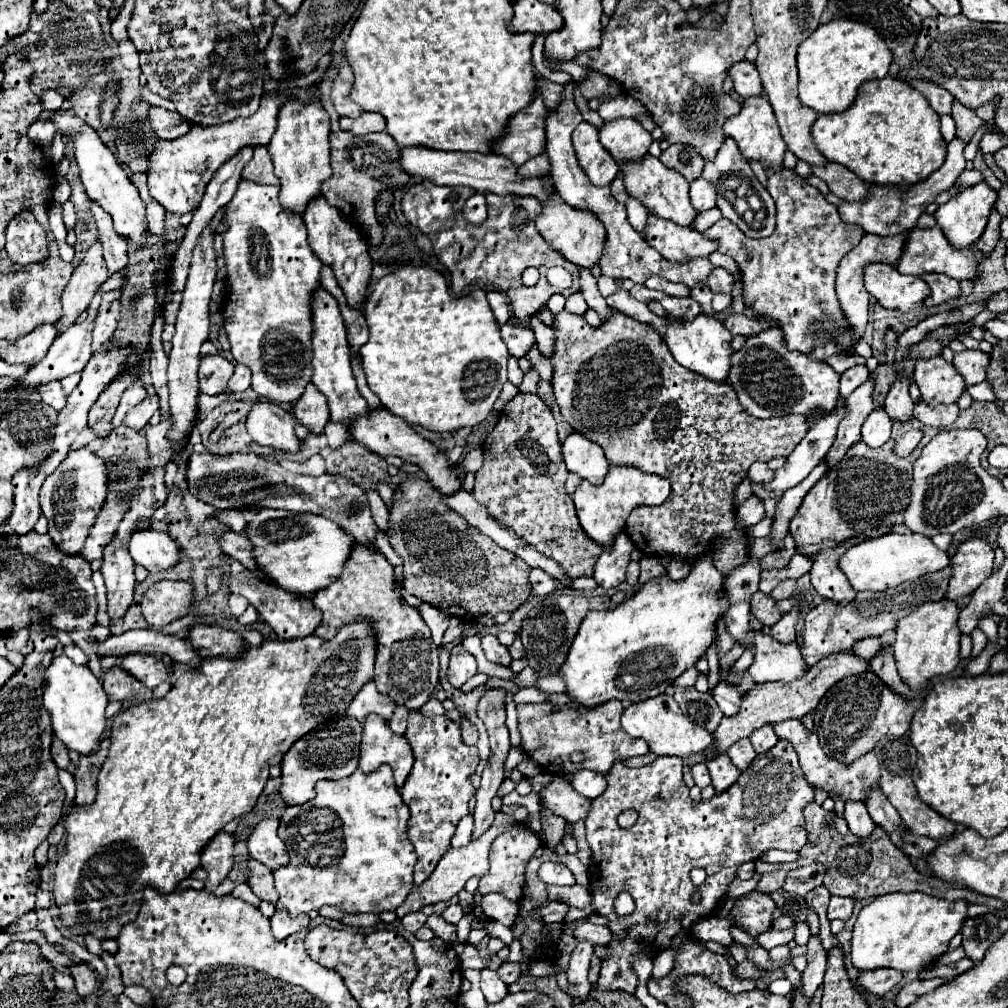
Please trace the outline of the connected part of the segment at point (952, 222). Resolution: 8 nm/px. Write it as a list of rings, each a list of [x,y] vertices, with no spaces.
[[[980,182],[972,188],[964,188],[956,198],[938,206],[934,218],[954,248],[962,250],[976,244],[986,228],[996,196],[992,188]]]

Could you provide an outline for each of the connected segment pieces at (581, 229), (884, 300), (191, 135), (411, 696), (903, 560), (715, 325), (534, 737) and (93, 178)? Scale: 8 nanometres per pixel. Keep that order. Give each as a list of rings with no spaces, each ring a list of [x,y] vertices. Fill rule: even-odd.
[[[554,192],[548,200],[542,202],[542,212],[536,216],[536,230],[550,242],[554,250],[558,250],[568,262],[584,268],[592,268],[598,264],[602,256],[602,244],[604,244],[604,226],[600,226],[600,220],[596,214],[588,210],[576,210],[562,202],[560,194]]]
[[[872,262],[864,268],[864,284],[884,308],[898,308],[902,312],[914,304],[920,306],[928,296],[928,284],[922,278],[900,274],[882,262]]]
[[[310,72],[310,74],[302,76],[296,84],[292,84],[288,90],[284,90],[280,96],[276,94],[276,90],[270,90],[268,94],[264,94],[258,112],[248,118],[236,118],[232,122],[226,122],[220,126],[210,126],[210,128],[192,126],[192,130],[188,134],[184,134],[176,140],[158,140],[154,150],[148,156],[150,196],[156,202],[160,202],[168,212],[184,214],[184,212],[194,210],[200,204],[204,186],[210,182],[210,178],[214,176],[214,172],[220,168],[222,162],[226,162],[232,154],[236,154],[236,150],[240,150],[240,146],[248,146],[248,144],[266,146],[270,142],[272,130],[276,128],[276,110],[280,106],[280,98],[284,98],[284,94],[296,94],[300,98],[306,98],[306,88],[318,86],[320,80],[322,78],[318,78],[316,72]]]
[[[354,544],[350,558],[344,562],[342,576],[312,594],[312,606],[322,612],[322,622],[314,634],[322,640],[332,640],[338,628],[346,622],[352,622],[358,616],[372,620],[378,636],[374,682],[378,690],[388,694],[396,704],[416,710],[428,700],[428,694],[438,682],[438,646],[430,640],[430,628],[424,624],[420,612],[412,606],[400,604],[392,590],[392,582],[394,568],[386,556],[372,550],[368,544]]]
[[[894,532],[872,538],[872,540],[864,540],[864,542],[852,546],[838,560],[838,568],[846,574],[850,586],[854,590],[874,590],[874,592],[896,588],[898,584],[902,584],[906,580],[914,580],[914,578],[920,578],[924,574],[942,570],[948,564],[950,564],[948,554],[938,550],[928,536],[894,534]]]
[[[668,314],[664,316],[666,322],[666,332],[664,332],[664,340],[674,356],[674,360],[678,364],[682,364],[684,368],[704,374],[710,380],[722,382],[728,376],[730,370],[730,354],[734,352],[730,348],[730,340],[732,334],[724,328],[722,322],[718,322],[714,316],[708,314],[698,314],[692,320],[684,320],[684,318],[670,318]]]
[[[606,702],[600,710],[568,710],[568,706],[564,706],[552,714],[546,714],[546,704],[518,704],[516,708],[522,748],[550,774],[570,774],[582,768],[606,774],[608,766],[616,760],[648,754],[648,744],[644,740],[636,740],[620,730],[622,702]],[[572,752],[582,752],[584,762],[572,762]]]
[[[54,110],[48,118],[56,130],[64,136],[68,136],[74,144],[74,160],[80,170],[80,178],[84,182],[86,194],[96,200],[114,220],[114,228],[120,232],[120,236],[126,236],[134,240],[136,246],[144,246],[144,232],[146,232],[146,218],[144,218],[144,202],[138,196],[138,188],[128,180],[128,174],[122,170],[120,162],[116,160],[114,152],[100,140],[98,132],[88,126],[80,116],[76,116],[74,110]]]

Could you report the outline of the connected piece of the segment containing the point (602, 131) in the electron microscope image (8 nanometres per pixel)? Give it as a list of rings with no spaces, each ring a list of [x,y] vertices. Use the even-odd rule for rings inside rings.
[[[634,118],[608,120],[598,128],[598,136],[600,136],[600,142],[616,158],[617,163],[620,162],[620,158],[626,158],[626,156],[644,154],[652,144],[650,132],[644,130],[640,122],[636,122]]]

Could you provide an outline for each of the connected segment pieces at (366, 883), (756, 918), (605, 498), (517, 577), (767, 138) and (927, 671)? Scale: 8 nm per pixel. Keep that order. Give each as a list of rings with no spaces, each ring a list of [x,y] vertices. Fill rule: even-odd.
[[[382,764],[372,774],[364,774],[358,768],[348,778],[316,782],[316,798],[300,806],[300,816],[292,818],[286,824],[282,822],[282,826],[278,828],[278,834],[286,844],[290,860],[286,866],[274,870],[274,882],[280,894],[276,908],[288,910],[288,914],[292,916],[310,910],[320,910],[324,904],[336,906],[340,912],[346,914],[380,914],[386,910],[396,910],[414,888],[412,870],[416,864],[416,854],[406,836],[406,822],[408,806],[404,806],[400,792],[392,782],[392,770],[388,764]],[[338,818],[342,822],[344,848],[338,848]]]
[[[756,890],[734,900],[734,906],[730,910],[734,924],[754,938],[760,936],[762,932],[770,930],[772,912],[774,912],[772,898],[768,894],[756,892]]]
[[[610,464],[608,474],[602,484],[578,484],[576,492],[572,494],[572,500],[576,504],[576,512],[580,518],[580,526],[586,530],[586,534],[600,542],[602,546],[610,548],[612,538],[624,528],[626,518],[634,506],[640,504],[662,504],[670,494],[670,482],[664,476],[658,474],[646,474],[634,466],[620,466],[620,464]]]
[[[414,474],[402,478],[398,490],[394,492],[388,518],[390,518],[390,528],[386,532],[388,540],[404,562],[404,590],[440,608],[444,614],[458,616],[462,620],[480,614],[496,616],[502,610],[510,612],[516,610],[530,596],[532,592],[532,586],[528,582],[530,566],[516,554],[500,548],[488,536],[480,534],[480,530],[464,522],[464,518],[460,518],[454,510],[444,506],[440,500],[440,492],[432,486],[432,482],[422,480]]]
[[[758,94],[758,96],[750,96],[742,102],[742,108],[738,114],[726,118],[724,122],[724,132],[728,136],[732,136],[736,140],[736,144],[740,146],[742,154],[748,158],[748,160],[760,160],[764,166],[772,166],[772,168],[780,168],[782,166],[782,158],[784,158],[784,140],[782,140],[782,134],[778,130],[778,124],[776,124],[776,118],[774,118],[774,110],[770,106],[770,102],[766,100],[764,94]]]
[[[942,598],[938,602],[924,602],[916,612],[900,618],[892,650],[900,676],[908,682],[912,690],[924,686],[928,678],[938,674],[948,674],[958,666],[960,662],[958,642],[962,634],[958,628],[958,616],[960,616],[960,606],[948,598]]]

